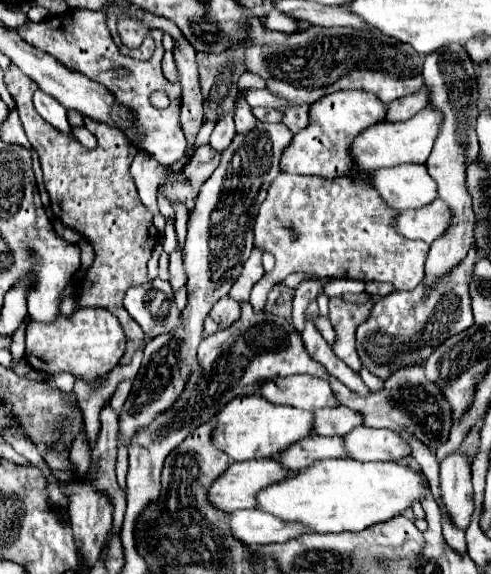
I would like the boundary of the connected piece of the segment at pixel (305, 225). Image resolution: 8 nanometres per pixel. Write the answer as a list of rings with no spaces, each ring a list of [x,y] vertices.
[[[281,172],[271,182],[269,194],[259,206],[259,214],[255,218],[255,248],[273,254],[275,268],[253,286],[249,302],[255,310],[263,310],[269,290],[293,272],[305,272],[317,278],[351,278],[361,282],[379,280],[391,282],[395,290],[413,290],[425,276],[425,258],[429,244],[399,236],[393,230],[393,216],[395,212],[363,178],[361,182],[357,182],[357,178],[313,178]]]

